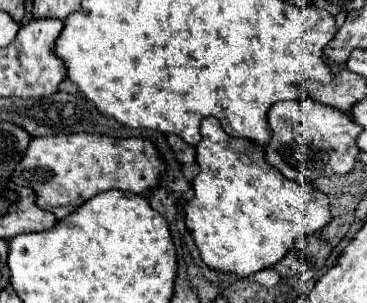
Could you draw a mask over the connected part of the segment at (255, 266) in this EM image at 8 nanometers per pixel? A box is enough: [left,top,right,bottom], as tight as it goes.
[184,117,330,279]

